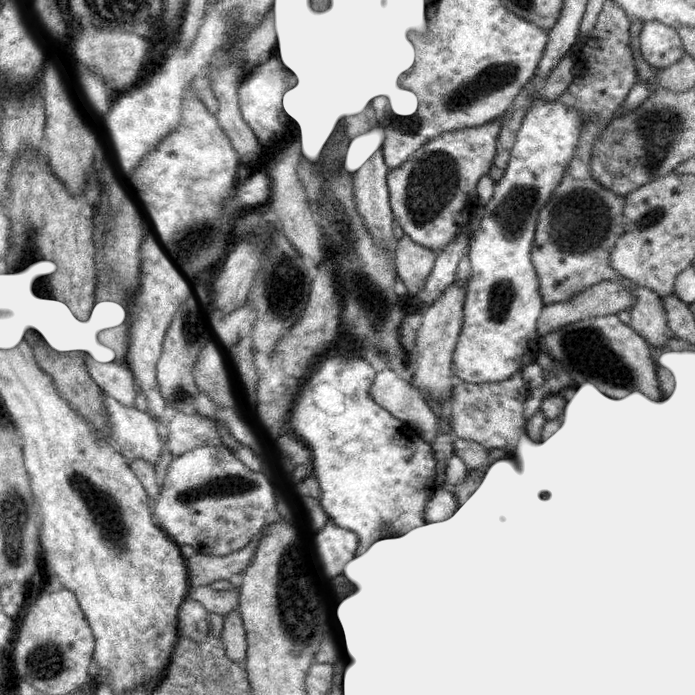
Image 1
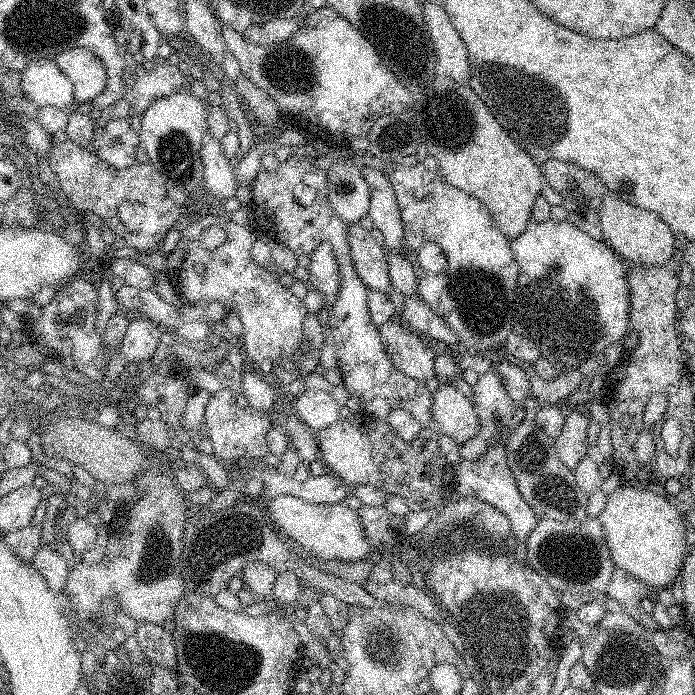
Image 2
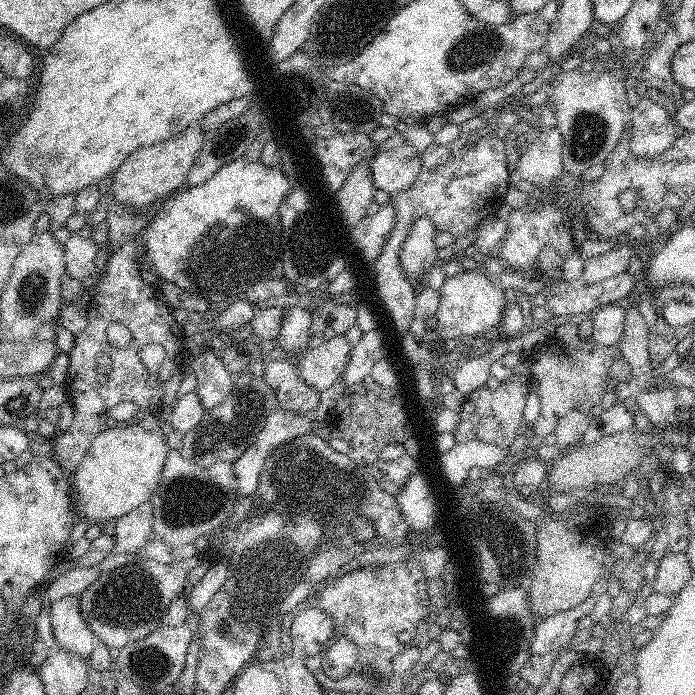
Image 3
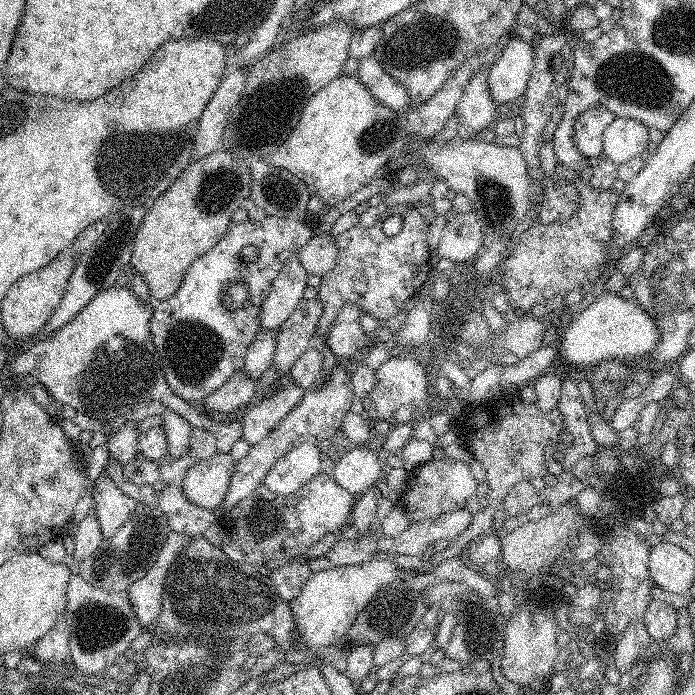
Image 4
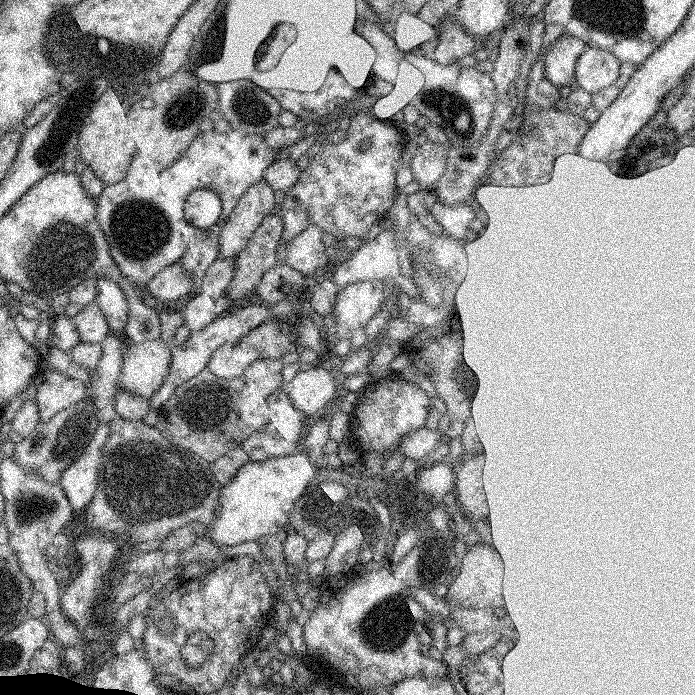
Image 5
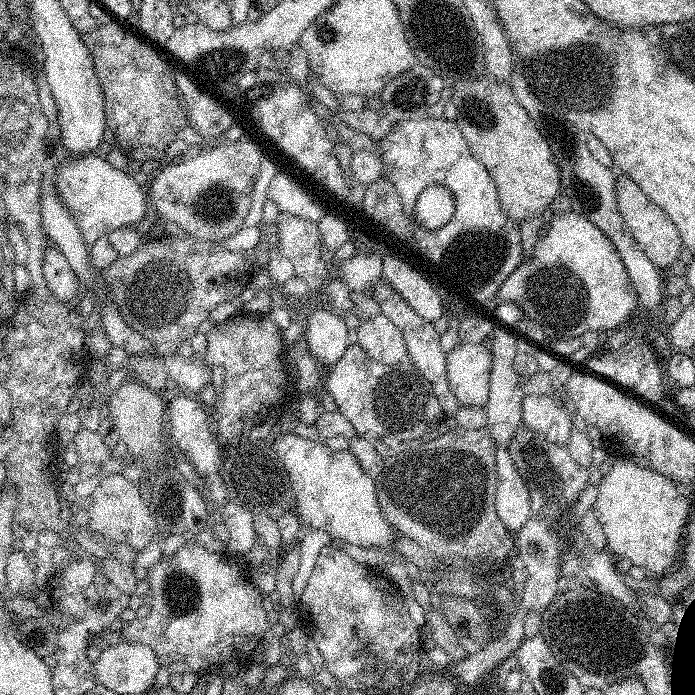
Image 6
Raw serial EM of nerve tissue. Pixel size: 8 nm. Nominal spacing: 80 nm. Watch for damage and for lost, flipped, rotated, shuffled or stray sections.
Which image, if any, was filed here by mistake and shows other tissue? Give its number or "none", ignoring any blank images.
1

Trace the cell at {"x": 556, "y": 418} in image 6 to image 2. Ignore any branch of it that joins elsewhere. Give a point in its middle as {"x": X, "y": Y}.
{"x": 571, "y": 447}

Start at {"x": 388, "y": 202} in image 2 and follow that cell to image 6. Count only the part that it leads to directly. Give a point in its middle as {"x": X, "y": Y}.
{"x": 381, "y": 206}

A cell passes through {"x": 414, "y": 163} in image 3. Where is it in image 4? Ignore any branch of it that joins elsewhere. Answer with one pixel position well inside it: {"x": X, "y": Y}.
{"x": 319, "y": 255}

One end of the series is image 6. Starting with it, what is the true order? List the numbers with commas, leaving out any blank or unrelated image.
6, 5, 4, 3, 2

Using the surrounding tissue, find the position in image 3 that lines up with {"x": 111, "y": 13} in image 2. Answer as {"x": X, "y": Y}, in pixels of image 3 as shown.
{"x": 673, "y": 0}

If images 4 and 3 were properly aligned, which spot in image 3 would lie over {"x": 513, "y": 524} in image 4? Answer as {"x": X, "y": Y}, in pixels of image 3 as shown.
{"x": 558, "y": 456}

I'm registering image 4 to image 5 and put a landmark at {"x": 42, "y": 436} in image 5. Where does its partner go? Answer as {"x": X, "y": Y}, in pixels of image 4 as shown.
{"x": 102, "y": 558}

